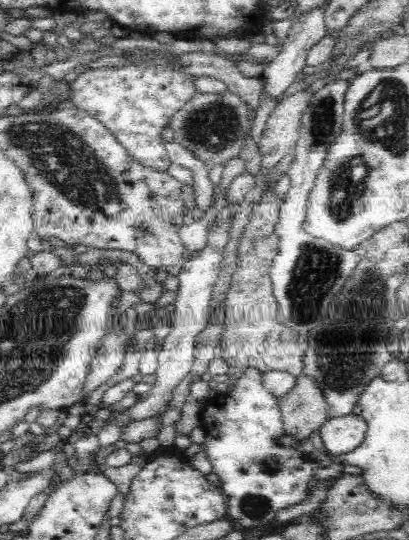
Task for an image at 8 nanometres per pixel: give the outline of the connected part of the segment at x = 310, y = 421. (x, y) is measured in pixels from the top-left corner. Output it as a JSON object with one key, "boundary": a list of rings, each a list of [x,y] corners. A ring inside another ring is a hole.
{"boundary":[[[298,375],[295,387],[279,399],[285,435],[304,441],[327,422],[327,400],[310,376]]]}

